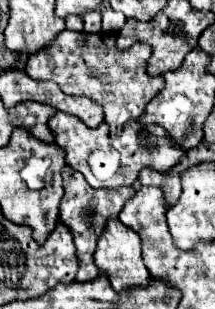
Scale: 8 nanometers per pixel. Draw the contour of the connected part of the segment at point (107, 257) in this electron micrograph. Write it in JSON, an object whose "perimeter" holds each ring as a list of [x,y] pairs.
{"perimeter":[[[119,219],[109,220],[104,236],[98,240],[94,260],[98,270],[108,274],[116,292],[148,284],[150,280],[150,272],[142,262],[140,236],[120,224]]]}

